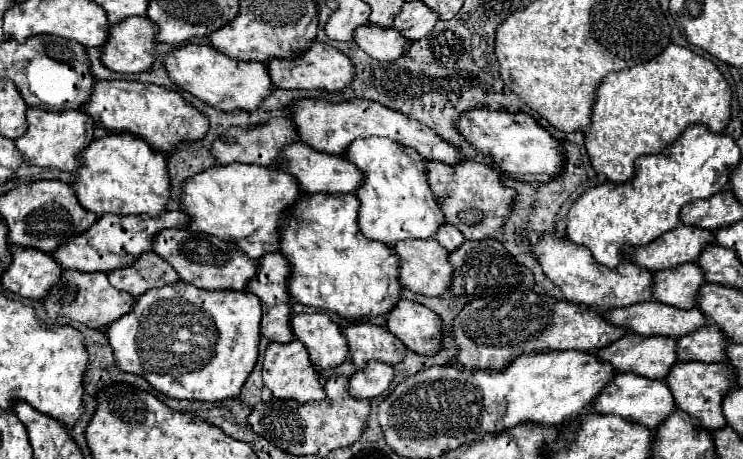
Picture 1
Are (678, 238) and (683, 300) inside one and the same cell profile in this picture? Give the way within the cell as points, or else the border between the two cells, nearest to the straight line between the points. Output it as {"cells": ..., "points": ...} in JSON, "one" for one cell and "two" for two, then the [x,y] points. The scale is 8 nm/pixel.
{"cells":"two","points":[[654,274],[658,273],[659,271],[673,269],[673,267],[677,267],[677,265],[684,265],[685,263],[697,262]]}

